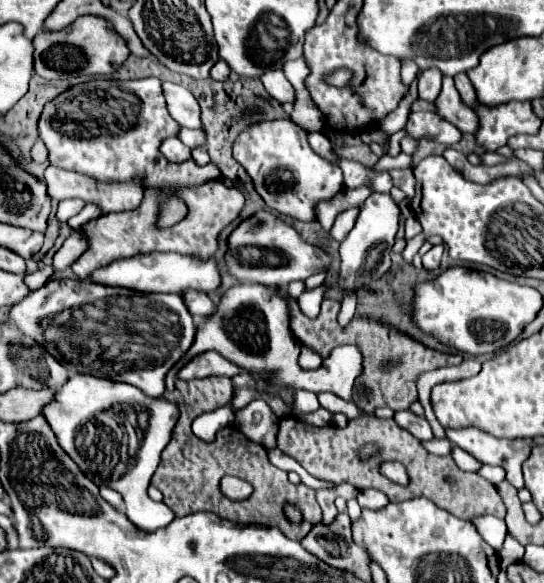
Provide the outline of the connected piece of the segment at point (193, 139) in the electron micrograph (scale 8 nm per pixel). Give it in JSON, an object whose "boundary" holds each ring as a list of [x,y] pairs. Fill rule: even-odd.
{"boundary":[[[198,127],[198,129],[184,129],[180,131],[180,141],[190,147],[190,149],[206,149],[206,129],[204,127]]]}

